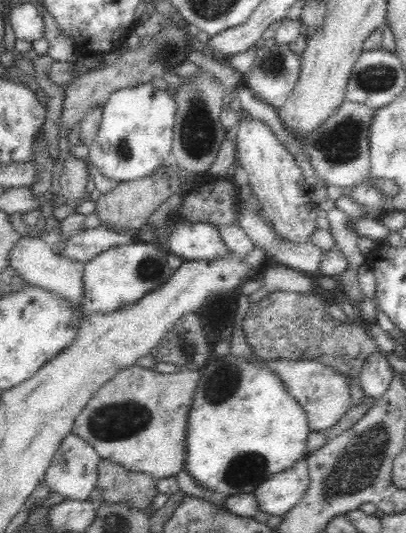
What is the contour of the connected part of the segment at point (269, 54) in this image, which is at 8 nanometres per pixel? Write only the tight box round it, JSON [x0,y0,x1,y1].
[243,44,301,109]

